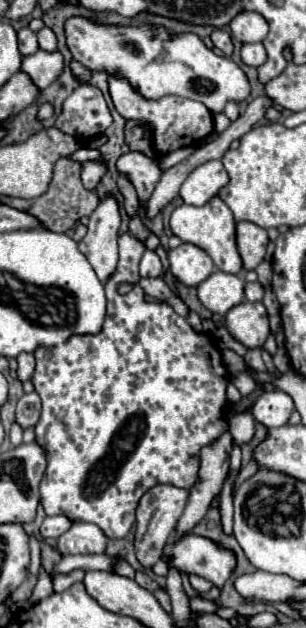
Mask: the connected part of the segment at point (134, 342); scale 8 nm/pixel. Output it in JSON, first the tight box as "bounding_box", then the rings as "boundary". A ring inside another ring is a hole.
{"bounding_box":[33,232,229,538],"boundary":[[[129,232],[119,236],[119,264],[115,274],[111,276],[111,280],[105,284],[105,292],[107,292],[107,318],[103,324],[103,330],[95,336],[87,334],[87,336],[71,336],[69,342],[65,342],[59,348],[39,348],[35,350],[35,360],[37,360],[37,368],[33,374],[33,384],[35,384],[35,392],[41,396],[43,400],[43,412],[41,412],[41,426],[45,428],[45,448],[47,448],[47,470],[45,476],[41,480],[41,504],[45,508],[45,512],[49,516],[53,514],[65,514],[67,518],[75,520],[83,520],[83,522],[91,522],[97,524],[103,534],[107,538],[125,538],[127,532],[131,530],[131,526],[135,524],[135,508],[139,498],[157,482],[171,482],[175,486],[187,486],[187,490],[195,484],[195,474],[199,470],[199,446],[205,446],[207,442],[211,442],[211,438],[219,438],[219,434],[223,434],[223,430],[227,430],[227,418],[223,414],[223,406],[227,402],[227,382],[229,382],[229,374],[221,362],[221,352],[213,346],[213,348],[205,348],[205,344],[213,344],[213,340],[207,334],[199,334],[195,332],[187,318],[179,316],[169,304],[165,302],[147,302],[145,294],[139,286],[139,260],[145,252],[145,244],[141,240],[137,240],[135,236],[131,236]],[[121,284],[131,284],[131,292],[127,294],[119,294],[117,288]]]}

